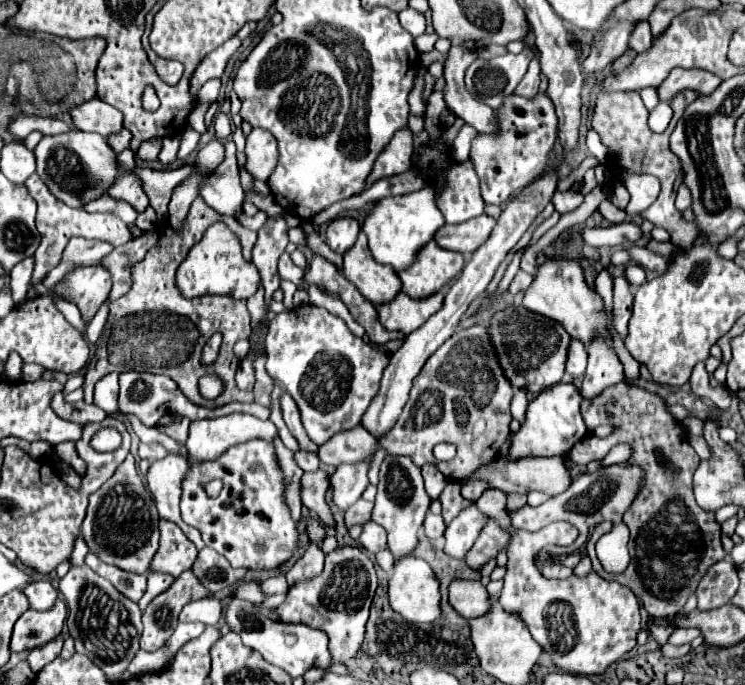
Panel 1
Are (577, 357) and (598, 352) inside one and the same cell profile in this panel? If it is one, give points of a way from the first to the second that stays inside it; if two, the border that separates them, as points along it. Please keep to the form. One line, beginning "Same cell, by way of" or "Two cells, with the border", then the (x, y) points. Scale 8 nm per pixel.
Two cells, with the border (580, 380), (586, 373), (586, 368), (588, 365), (588, 351), (586, 350), (586, 344)

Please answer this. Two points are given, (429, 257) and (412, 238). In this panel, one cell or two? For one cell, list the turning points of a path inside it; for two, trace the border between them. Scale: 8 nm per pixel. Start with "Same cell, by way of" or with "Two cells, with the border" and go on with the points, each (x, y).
Two cells, with the border (398, 272), (409, 268), (417, 260), (417, 255), (421, 252), (421, 249), (427, 243), (434, 240)

